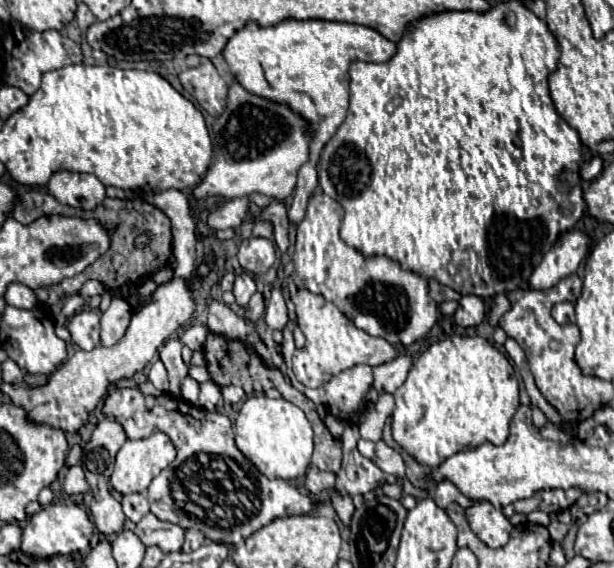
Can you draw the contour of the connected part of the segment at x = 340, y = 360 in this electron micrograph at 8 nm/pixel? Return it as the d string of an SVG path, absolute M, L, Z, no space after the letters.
M297 290L291 300L297 310L299 328L307 338L305 348L296 349L293 354L293 372L297 376L297 380L303 382L305 386L319 388L331 376L335 376L351 366L357 366L357 364L379 366L379 364L391 362L397 356L395 348L387 340L373 338L367 332L359 330L349 318L345 318L335 308L335 304L327 302L323 296L311 294L309 290Z

